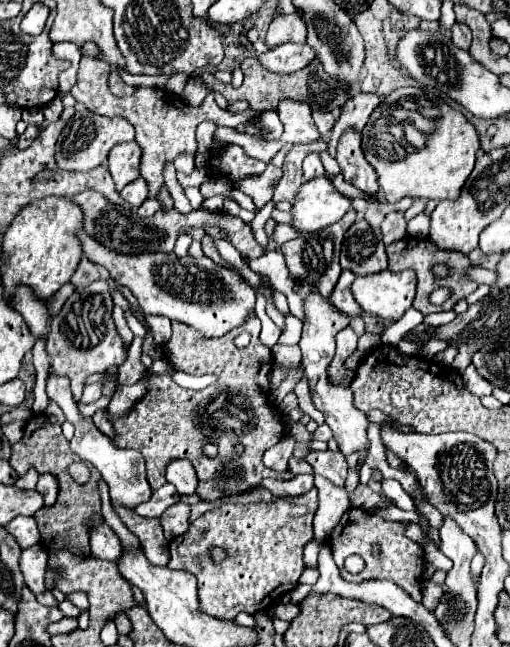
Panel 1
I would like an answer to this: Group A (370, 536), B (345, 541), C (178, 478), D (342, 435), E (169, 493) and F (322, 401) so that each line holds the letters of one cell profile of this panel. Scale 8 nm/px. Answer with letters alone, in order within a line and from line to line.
A B
C
D F
E

